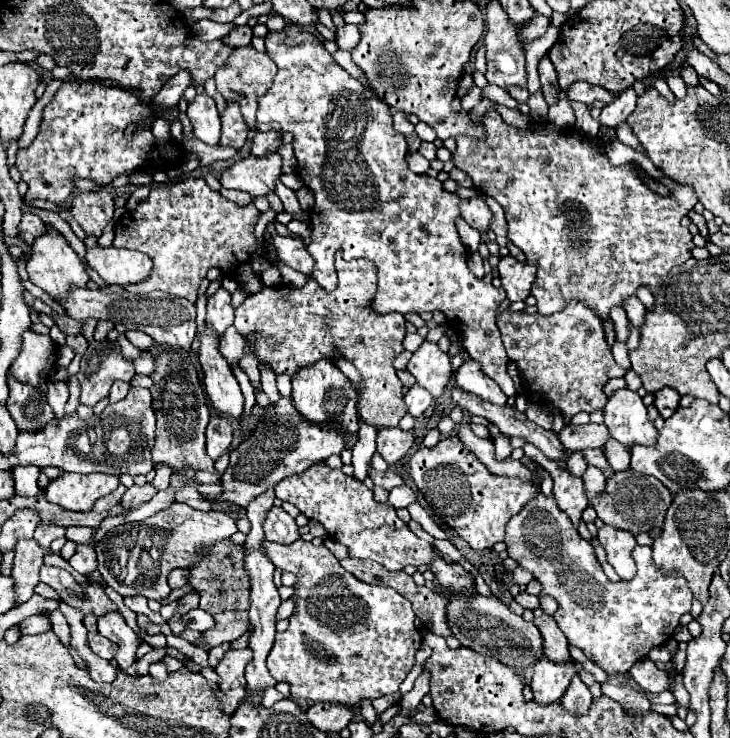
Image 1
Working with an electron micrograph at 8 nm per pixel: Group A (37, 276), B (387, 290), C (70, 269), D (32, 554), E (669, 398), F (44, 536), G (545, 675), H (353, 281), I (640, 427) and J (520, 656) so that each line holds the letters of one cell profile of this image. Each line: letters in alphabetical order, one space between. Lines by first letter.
A C
B
D
E
F
G
H
I
J

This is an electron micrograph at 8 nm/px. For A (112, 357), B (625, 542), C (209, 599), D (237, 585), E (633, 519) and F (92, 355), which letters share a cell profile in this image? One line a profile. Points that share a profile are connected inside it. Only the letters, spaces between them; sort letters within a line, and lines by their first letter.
A F
B
C D
E

